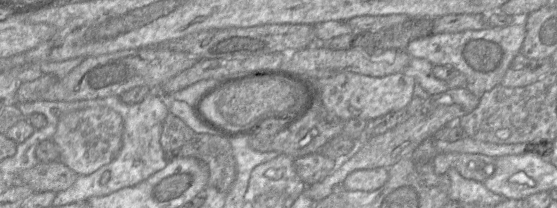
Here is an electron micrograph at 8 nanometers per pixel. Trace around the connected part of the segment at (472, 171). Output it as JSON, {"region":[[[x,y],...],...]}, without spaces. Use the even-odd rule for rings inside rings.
{"region":[[[449,152],[437,153],[431,163],[438,175],[455,169],[462,177],[483,183],[494,173],[495,159],[483,154]]]}

